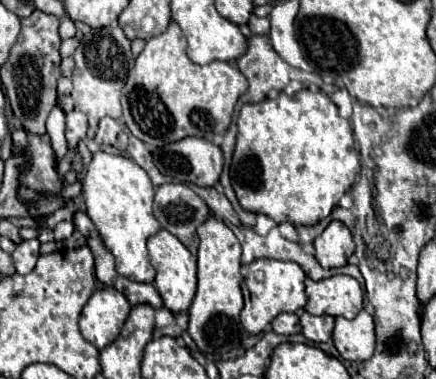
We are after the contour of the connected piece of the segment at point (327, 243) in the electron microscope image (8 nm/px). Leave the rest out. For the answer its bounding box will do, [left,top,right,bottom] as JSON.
[313,221,355,269]

